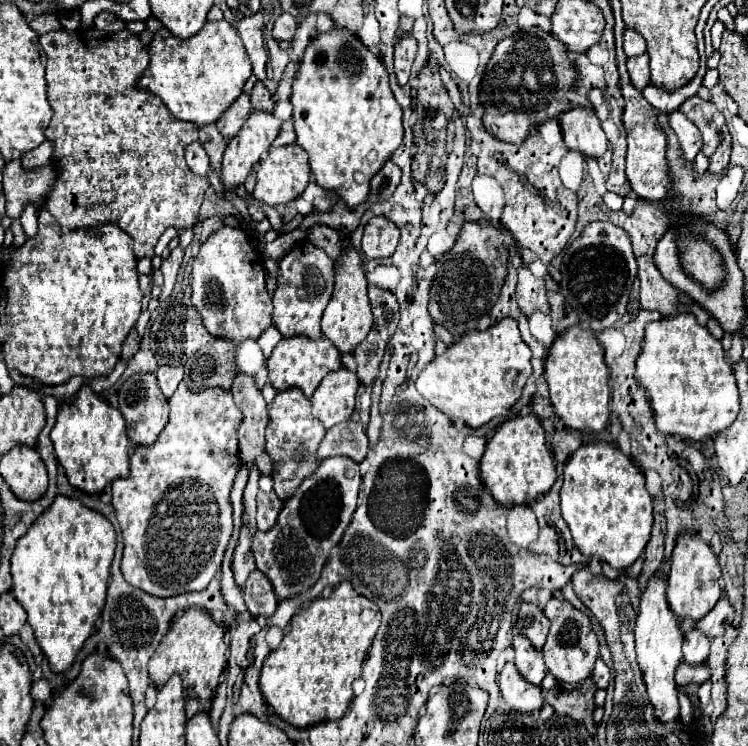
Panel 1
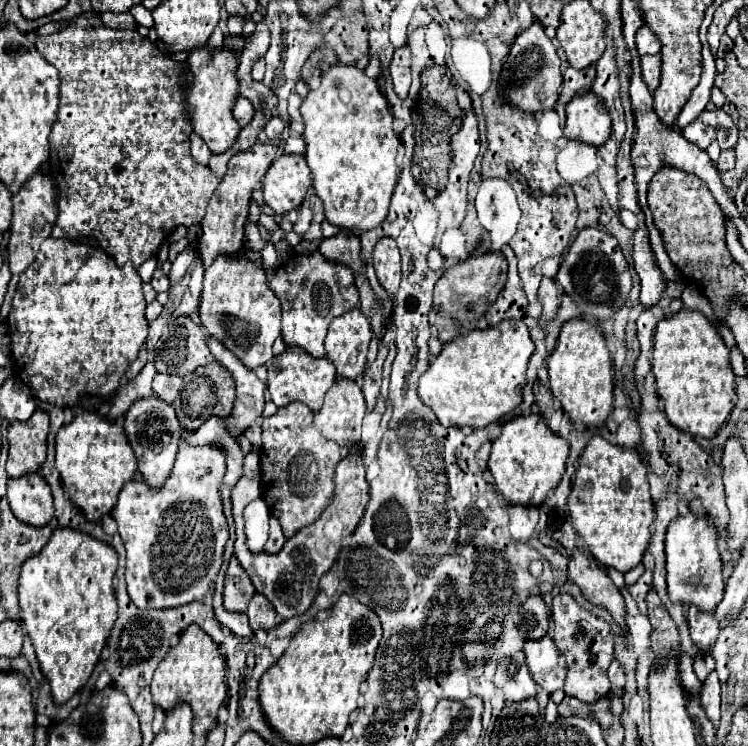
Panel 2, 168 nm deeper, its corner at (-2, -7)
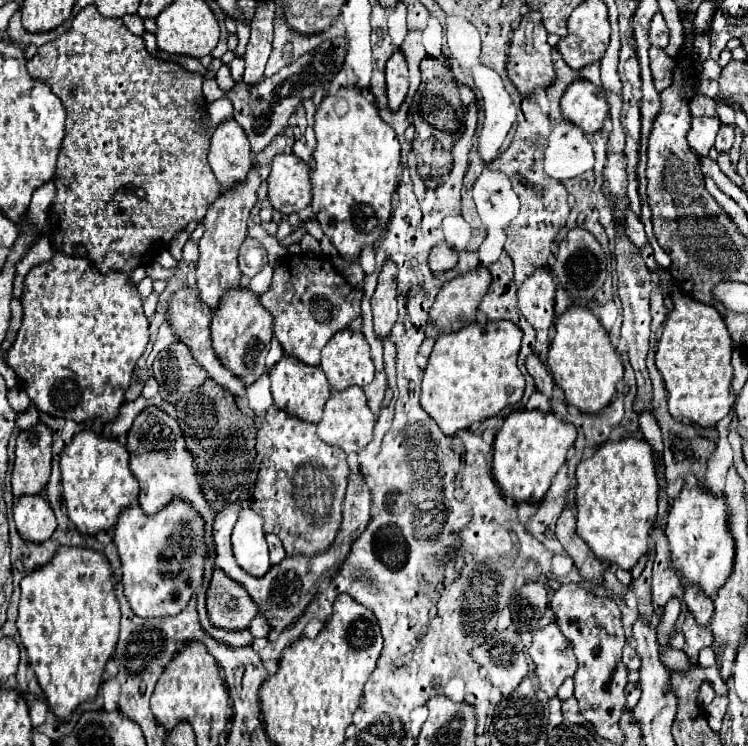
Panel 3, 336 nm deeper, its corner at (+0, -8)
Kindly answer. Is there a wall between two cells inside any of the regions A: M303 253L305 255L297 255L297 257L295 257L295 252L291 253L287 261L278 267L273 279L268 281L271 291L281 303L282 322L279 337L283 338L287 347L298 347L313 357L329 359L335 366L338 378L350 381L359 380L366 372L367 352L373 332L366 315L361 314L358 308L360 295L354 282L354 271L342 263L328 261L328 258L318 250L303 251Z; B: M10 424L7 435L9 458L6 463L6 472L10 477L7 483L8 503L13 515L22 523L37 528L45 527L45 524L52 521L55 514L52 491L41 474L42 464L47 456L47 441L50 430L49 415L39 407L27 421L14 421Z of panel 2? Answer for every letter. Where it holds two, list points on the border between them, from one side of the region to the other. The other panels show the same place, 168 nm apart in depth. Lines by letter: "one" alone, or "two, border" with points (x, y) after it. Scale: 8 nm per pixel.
A: two, border (357, 308), (353, 307), (347, 310), (328, 325), (323, 339), (326, 356)
B: two, border (40, 472), (28, 472), (16, 478), (9, 478)

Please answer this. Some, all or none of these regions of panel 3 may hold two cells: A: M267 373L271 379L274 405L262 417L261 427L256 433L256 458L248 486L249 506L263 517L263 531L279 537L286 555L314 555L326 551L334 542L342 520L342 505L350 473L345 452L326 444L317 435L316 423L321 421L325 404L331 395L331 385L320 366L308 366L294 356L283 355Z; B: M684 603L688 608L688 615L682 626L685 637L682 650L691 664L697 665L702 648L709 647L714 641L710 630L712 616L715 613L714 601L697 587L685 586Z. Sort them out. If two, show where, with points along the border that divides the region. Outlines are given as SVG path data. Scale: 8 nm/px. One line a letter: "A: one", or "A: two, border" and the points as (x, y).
A: two, border (273, 405), (281, 407), (306, 421), (315, 423)
B: two, border (688, 613), (698, 625), (709, 629)

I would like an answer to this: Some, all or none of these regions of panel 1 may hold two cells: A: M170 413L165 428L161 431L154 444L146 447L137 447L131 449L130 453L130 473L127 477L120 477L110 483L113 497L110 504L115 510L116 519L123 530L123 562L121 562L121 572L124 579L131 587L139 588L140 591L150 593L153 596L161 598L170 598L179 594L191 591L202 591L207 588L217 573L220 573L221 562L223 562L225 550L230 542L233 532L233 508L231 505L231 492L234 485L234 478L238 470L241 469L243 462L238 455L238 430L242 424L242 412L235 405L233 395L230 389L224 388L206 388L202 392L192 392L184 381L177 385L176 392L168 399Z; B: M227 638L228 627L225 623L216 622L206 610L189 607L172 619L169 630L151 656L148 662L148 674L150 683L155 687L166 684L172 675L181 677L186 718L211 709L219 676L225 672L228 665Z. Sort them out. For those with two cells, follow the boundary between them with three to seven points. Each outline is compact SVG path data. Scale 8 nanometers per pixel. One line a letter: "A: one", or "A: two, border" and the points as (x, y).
A: one
B: one

